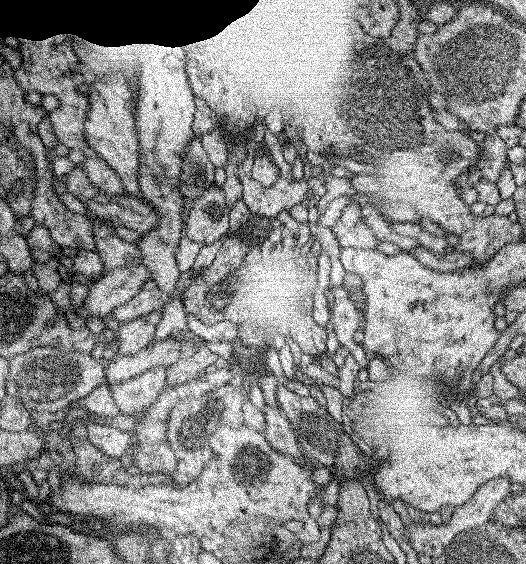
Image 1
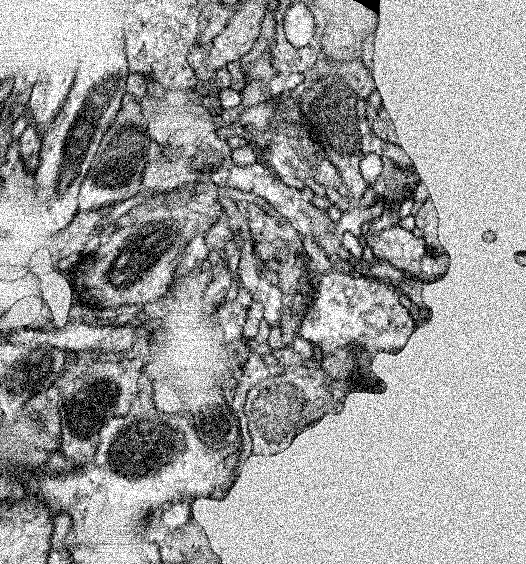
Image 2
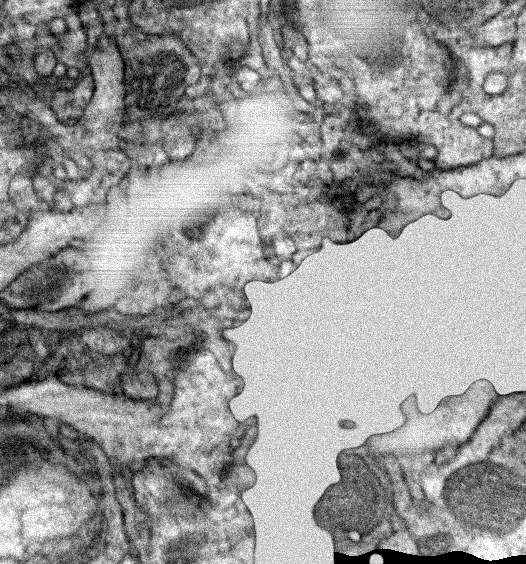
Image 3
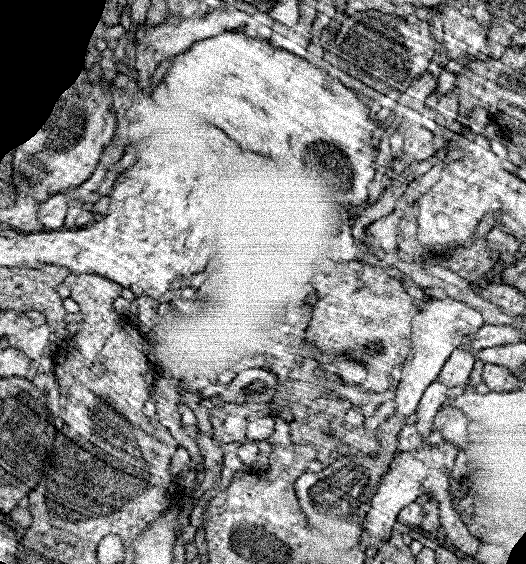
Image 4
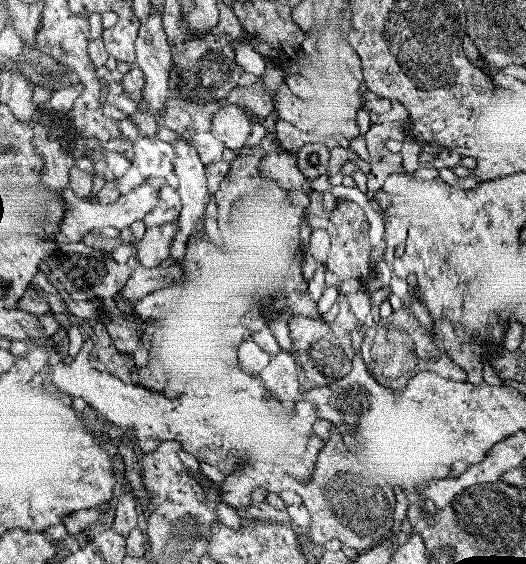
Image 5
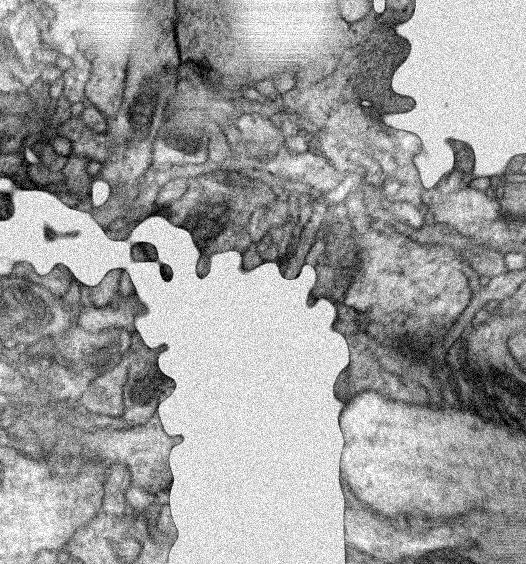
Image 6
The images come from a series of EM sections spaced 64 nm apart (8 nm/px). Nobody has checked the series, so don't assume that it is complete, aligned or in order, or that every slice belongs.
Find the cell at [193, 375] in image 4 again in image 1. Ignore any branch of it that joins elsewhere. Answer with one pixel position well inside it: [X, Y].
[288, 243]

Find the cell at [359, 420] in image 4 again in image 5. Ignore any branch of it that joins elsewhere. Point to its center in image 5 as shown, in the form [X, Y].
[232, 126]

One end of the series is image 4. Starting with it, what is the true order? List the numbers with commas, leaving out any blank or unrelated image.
4, 3, 5, 1, 6, 2

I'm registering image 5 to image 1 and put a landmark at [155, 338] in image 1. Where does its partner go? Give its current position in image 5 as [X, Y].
[175, 256]

